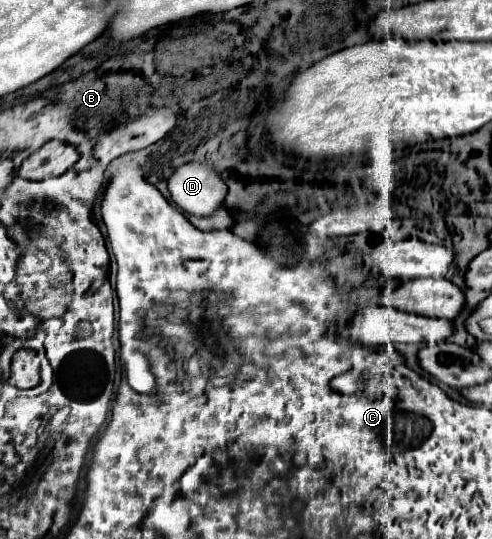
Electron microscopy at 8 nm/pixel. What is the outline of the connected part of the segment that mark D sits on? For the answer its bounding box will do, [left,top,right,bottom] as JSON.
[168,161,228,217]

